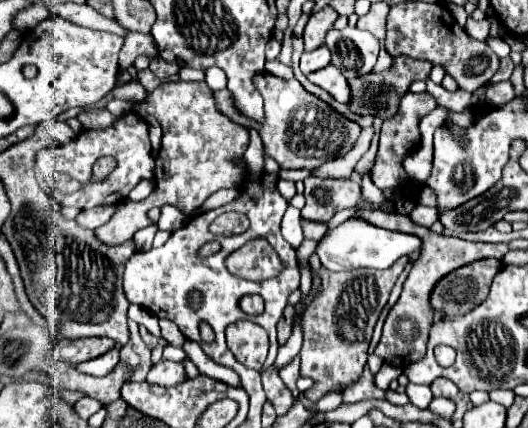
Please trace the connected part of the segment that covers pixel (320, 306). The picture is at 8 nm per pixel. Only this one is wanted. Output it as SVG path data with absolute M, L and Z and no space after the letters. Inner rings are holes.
M408 256L398 258L388 270L352 270L328 272L320 268L316 274L322 284L302 316L304 344L300 350L300 376L312 378L314 386L304 392L312 402L318 402L328 392L346 390L362 376L366 366L366 352L372 338L374 324L388 302L388 294L408 264Z

